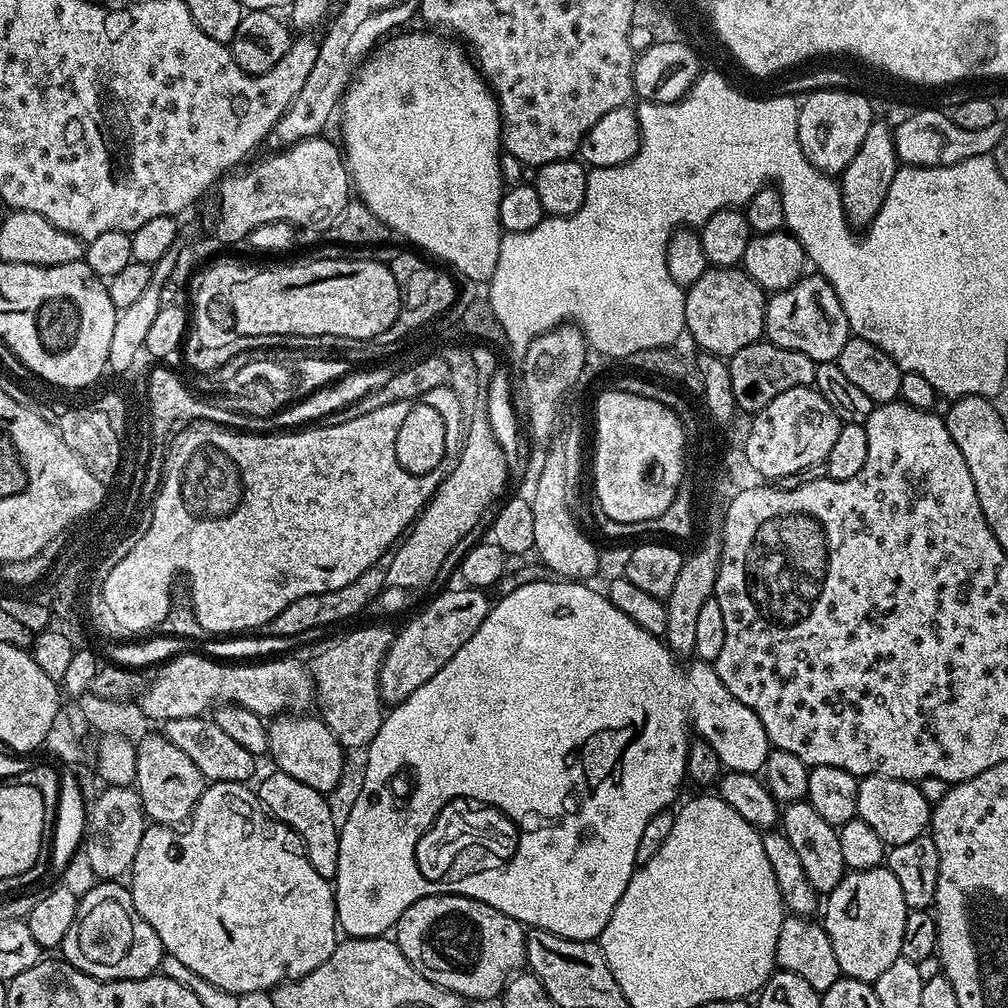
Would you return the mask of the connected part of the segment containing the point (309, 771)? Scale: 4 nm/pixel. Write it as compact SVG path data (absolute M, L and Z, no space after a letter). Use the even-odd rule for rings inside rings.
M281 714L267 725L268 752L279 771L314 786L314 790L328 794L331 788L340 784L340 775L344 772L344 756L340 743L325 726L324 721L309 714Z

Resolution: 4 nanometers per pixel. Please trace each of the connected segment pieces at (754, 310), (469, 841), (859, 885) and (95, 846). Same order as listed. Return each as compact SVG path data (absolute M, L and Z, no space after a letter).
M709 267L687 289L684 297L684 326L697 349L731 358L738 350L757 343L765 335L766 292L743 270Z
M545 578L534 581L532 584L522 585L508 597L497 599L489 607L488 617L482 622L482 626L478 626L478 630L470 638L470 642L466 642L466 646L462 646L462 650L458 650L458 654L454 654L454 658L450 658L450 662L446 662L446 666L442 666L442 670L438 670L438 674L434 674L434 678L430 678L422 686L418 686L418 690L414 690L414 694L410 694L410 698L395 705L385 715L378 734L366 749L368 765L364 768L364 781L360 784L360 793L357 794L356 801L353 802L352 809L348 812L348 817L345 820L343 817L342 823L339 825L338 870L334 881L334 895L336 898L336 923L339 931L345 937L384 936L387 933L387 928L388 931L395 929L401 914L411 904L427 896L468 896L472 900L481 900L486 906L494 906L494 910L514 918L529 929L541 928L567 940L595 941L602 934L606 922L610 922L610 914L614 914L614 906L618 906L618 898L622 898L622 894L626 894L626 886L630 882L632 873L638 867L636 863L638 842L642 842L642 830L646 830L646 822L650 822L650 818L654 818L654 814L665 811L671 805L668 803L675 798L680 783L685 783L690 716L683 707L680 709L682 672L676 669L677 661L661 637L642 630L642 626L638 626L638 622L630 622L630 618L626 618L626 614L622 614L622 610L618 610L618 606L614 606L614 602L610 602L603 591L595 592L594 589L587 588L589 585L584 582L554 582L558 584L551 584L550 580Z
M886 866L879 868L871 868L870 870L858 870L857 872L845 871L843 878L838 882L838 886L834 886L832 892L827 893L825 902L822 904L822 912L824 908L824 917L822 923L826 934L830 938L830 946L834 946L834 958L838 958L838 966L841 973L849 980L867 980L874 982L882 974L882 970L886 970L886 966L890 966L896 960L901 959L900 951L902 950L902 929L906 926L906 918L910 909L906 906L906 898L902 898L902 886L898 882L898 878L894 878L894 874Z
M111 786L103 789L105 792L97 798L96 801L91 801L90 807L87 809L87 820L85 822L84 836L82 841L82 856L88 863L90 871L96 875L101 881L121 879L120 875L127 873L134 862L134 854L138 854L138 845L142 843L142 834L146 827L146 817L144 807L140 801L140 793L135 787L129 786L126 788L114 788Z

